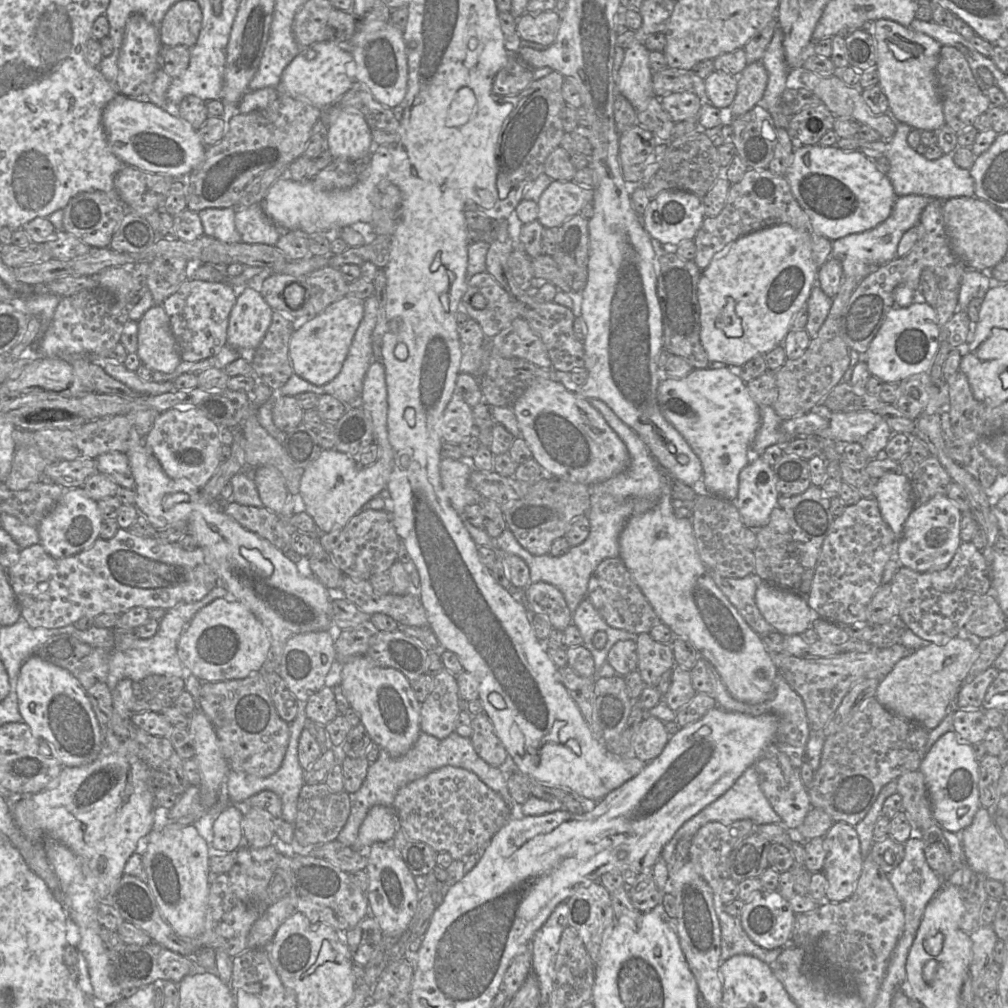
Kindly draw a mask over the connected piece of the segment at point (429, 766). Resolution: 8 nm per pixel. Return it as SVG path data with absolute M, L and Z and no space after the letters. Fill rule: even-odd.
M421 731L413 747L399 758L392 758L386 750L380 749L377 760L369 765L362 786L351 797L349 817L336 840L348 847L358 846L357 839L360 826L373 806L384 805L393 807L394 799L402 787L444 766L459 767L473 772L490 789L502 796L512 809L513 815L518 814L520 806L515 805L509 793L506 770L491 766L485 762L474 750L470 738L462 737L453 732L445 739L438 739Z

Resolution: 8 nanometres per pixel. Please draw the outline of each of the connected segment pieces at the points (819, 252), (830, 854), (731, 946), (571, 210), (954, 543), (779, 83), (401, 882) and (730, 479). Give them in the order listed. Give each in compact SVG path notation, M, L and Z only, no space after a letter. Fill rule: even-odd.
M749 168L739 182L731 184L725 207L719 215L704 218L693 240L696 244L694 261L703 271L709 266L715 254L730 243L751 232L779 224L789 224L810 236L813 258L819 268L832 256L832 241L815 231L808 214L793 196L786 178L774 174L769 169Z
M834 822L823 842L827 853L822 871L828 881L826 899L832 903L845 901L853 894L862 872L858 833L854 826Z
M716 902L715 910L721 927L721 962L735 955L749 955L770 965L781 954L783 948L768 950L755 944L741 926L740 919L729 915L724 904Z
M553 180L537 202L537 220L545 228L557 229L564 222L578 215L587 203L592 203L594 196L593 188L594 187L579 186L573 181Z
M937 495L924 504L915 505L905 521L902 536L897 540L895 558L901 566L920 573L946 568L962 543L960 538L961 519L962 512L947 495Z
M779 26L776 27L761 62L767 70L768 81L763 99L758 102L758 106L769 111L776 127L787 130L790 117L782 112L780 98L786 89L789 68L784 54L783 31Z
M388 842L374 843L367 854L365 871L369 878L366 897L369 913L379 924L383 934L397 939L409 926L419 903L419 891L414 876L411 874L402 858Z
M728 366L694 368L685 378L661 380L657 388L657 402L663 417L683 436L701 461L701 491L734 501L738 496L739 473L749 463L749 450L760 423L759 405L751 398L746 383Z

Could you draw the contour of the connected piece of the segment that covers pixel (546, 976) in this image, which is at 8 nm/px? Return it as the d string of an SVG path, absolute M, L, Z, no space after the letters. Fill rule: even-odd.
M567 901L559 903L530 942L532 973L540 989L540 1004L548 1005L552 990L552 970L564 929L568 927Z

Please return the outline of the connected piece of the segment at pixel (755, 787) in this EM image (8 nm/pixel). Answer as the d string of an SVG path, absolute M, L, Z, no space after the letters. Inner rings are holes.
M754 765L747 768L733 786L716 801L684 823L673 836L674 839L676 839L675 844L677 846L677 843L681 839L692 839L697 831L708 822L720 822L724 825L730 825L733 822L744 819L752 820L755 825L782 824L781 817L774 811L760 788L758 775Z

